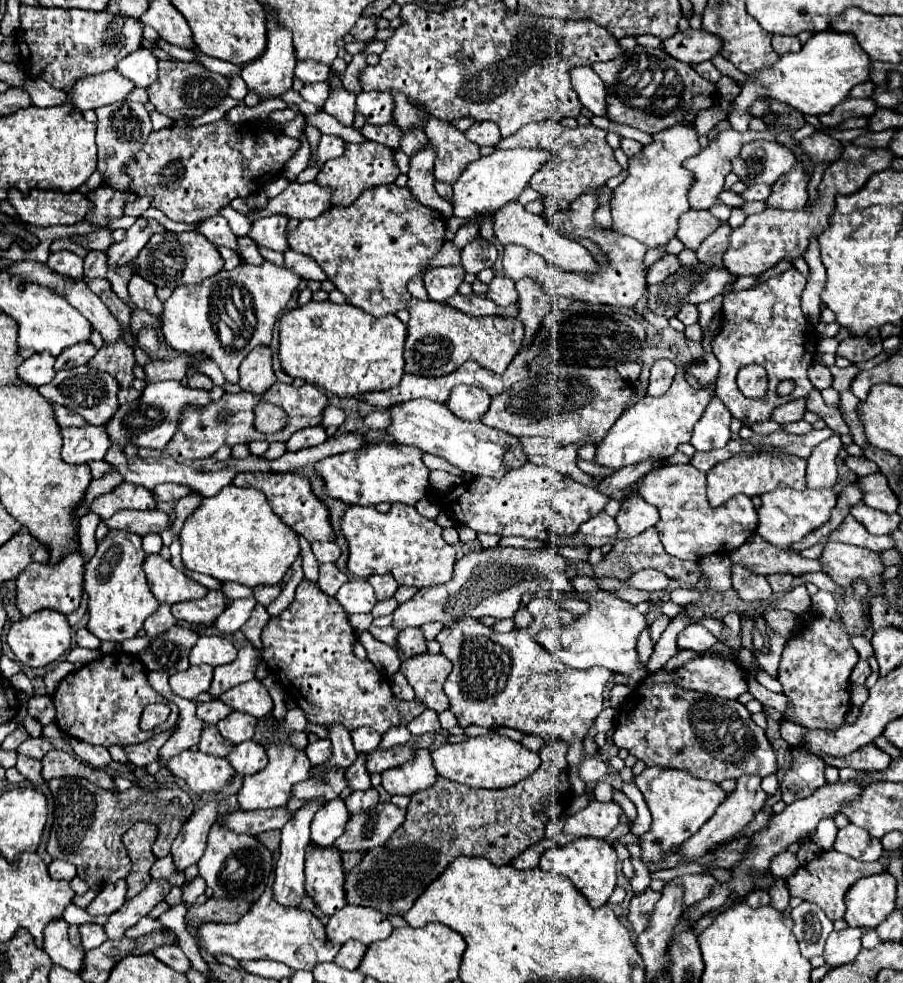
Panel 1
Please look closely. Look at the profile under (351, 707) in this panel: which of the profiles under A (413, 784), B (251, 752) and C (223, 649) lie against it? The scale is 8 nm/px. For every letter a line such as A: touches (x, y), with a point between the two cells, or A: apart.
A: apart
B: apart
C: apart

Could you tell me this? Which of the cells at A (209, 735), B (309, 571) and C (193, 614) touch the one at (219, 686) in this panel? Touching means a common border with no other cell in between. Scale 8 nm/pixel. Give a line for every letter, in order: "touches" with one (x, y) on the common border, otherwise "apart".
A: apart
B: apart
C: apart

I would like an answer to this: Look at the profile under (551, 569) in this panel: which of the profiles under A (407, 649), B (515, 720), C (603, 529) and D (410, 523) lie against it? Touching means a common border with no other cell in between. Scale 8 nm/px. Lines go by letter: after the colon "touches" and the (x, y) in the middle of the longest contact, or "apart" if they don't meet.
A: touches (409, 627)
B: touches (466, 617)
C: apart
D: touches (443, 582)

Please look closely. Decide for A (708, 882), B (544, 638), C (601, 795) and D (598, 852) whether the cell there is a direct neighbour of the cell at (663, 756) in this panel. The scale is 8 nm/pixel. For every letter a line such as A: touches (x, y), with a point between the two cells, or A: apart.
A: apart
B: touches (640, 681)
C: apart
D: apart

